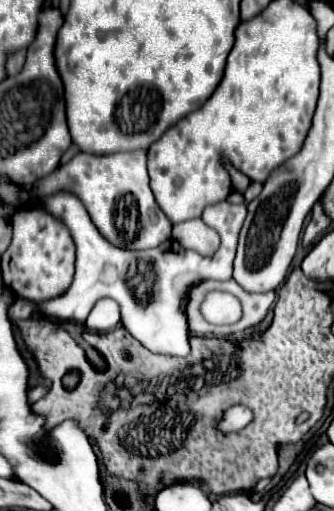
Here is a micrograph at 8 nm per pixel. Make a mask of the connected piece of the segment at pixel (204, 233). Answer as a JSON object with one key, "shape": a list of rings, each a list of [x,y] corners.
{"shape":[[[200,218],[176,224],[174,230],[172,230],[172,238],[176,242],[180,242],[184,248],[196,250],[204,256],[214,254],[216,248],[220,246],[218,234],[212,228],[208,228]]]}

